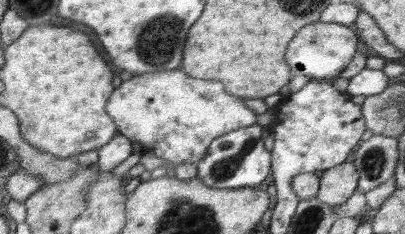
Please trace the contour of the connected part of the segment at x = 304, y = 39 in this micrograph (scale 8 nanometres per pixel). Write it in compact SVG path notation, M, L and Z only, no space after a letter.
M321 21L307 25L297 33L297 41L289 45L289 65L293 65L293 75L316 80L335 79L355 59L357 43L357 35L345 25Z

